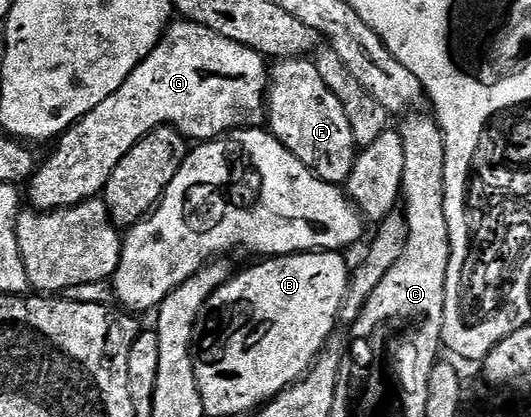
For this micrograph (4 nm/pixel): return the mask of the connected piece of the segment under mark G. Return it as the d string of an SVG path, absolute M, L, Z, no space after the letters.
M174 21L166 29L159 45L134 68L127 80L123 80L118 90L56 139L52 147L53 155L42 166L40 163L34 169L33 177L28 179L28 205L42 212L66 210L68 206L78 206L80 202L98 197L104 191L107 180L111 180L115 164L119 164L119 160L123 160L123 156L127 156L127 152L131 152L131 148L139 144L143 136L158 126L172 126L185 139L197 144L222 138L233 130L264 127L267 122L269 71L267 59L259 52L235 40L227 40L227 36L219 36L198 22Z

